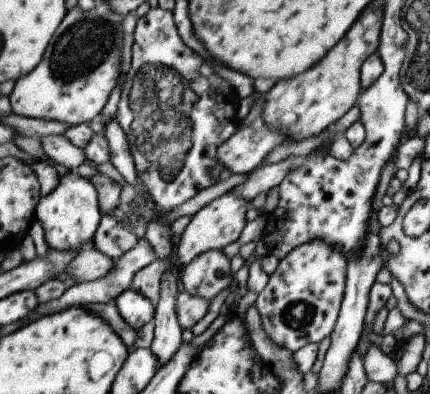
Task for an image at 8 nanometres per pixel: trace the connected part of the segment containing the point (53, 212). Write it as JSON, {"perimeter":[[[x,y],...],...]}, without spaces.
{"perimeter":[[[68,171],[66,175],[59,176],[59,179],[57,187],[37,202],[35,220],[42,227],[43,239],[49,249],[78,252],[81,248],[91,245],[102,216],[98,210],[96,191],[87,178],[82,178],[75,171]]]}

